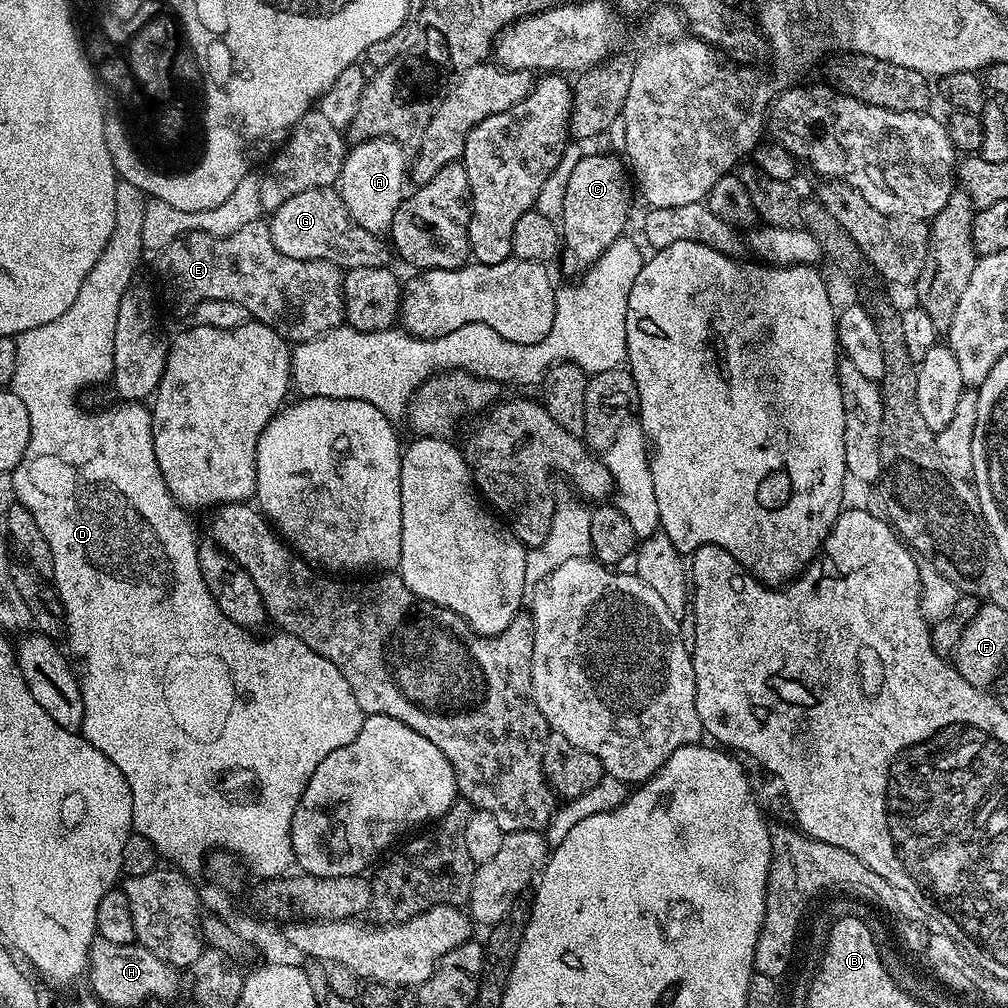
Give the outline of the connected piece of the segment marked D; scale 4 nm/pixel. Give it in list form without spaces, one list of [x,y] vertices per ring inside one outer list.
[[[117,179],[116,182],[116,213],[114,214],[114,234],[110,234],[110,242],[102,252],[102,258],[94,264],[94,270],[86,274],[86,282],[82,282],[82,290],[78,290],[78,298],[74,298],[74,306],[62,314],[54,322],[46,322],[46,326],[34,326],[34,330],[26,330],[21,336],[15,337],[16,365],[12,375],[10,388],[22,398],[30,414],[30,440],[26,446],[21,461],[10,473],[12,488],[16,491],[15,499],[30,514],[34,514],[34,522],[38,522],[38,530],[46,534],[46,542],[50,542],[52,551],[51,583],[56,583],[56,592],[60,595],[60,604],[64,607],[62,620],[68,630],[68,640],[74,651],[80,655],[84,663],[84,676],[79,677],[82,690],[82,706],[84,717],[79,731],[118,770],[122,770],[122,778],[130,786],[132,795],[132,826],[135,835],[150,838],[154,842],[157,853],[164,856],[169,865],[180,870],[196,868],[205,863],[206,857],[213,850],[223,850],[235,854],[241,861],[248,863],[248,868],[259,878],[279,878],[293,867],[292,854],[292,819],[294,810],[314,774],[318,770],[318,762],[326,758],[326,754],[334,754],[338,746],[346,746],[358,738],[358,730],[362,730],[365,712],[358,706],[358,698],[354,698],[354,690],[350,690],[350,682],[342,678],[342,670],[334,666],[322,654],[310,650],[306,642],[294,638],[283,630],[277,631],[277,636],[269,638],[265,644],[259,644],[253,633],[247,628],[240,628],[222,610],[218,610],[218,602],[210,594],[200,569],[200,548],[196,544],[196,536],[192,533],[192,524],[188,521],[189,513],[176,503],[170,494],[166,482],[162,478],[162,470],[158,466],[158,458],[154,454],[154,434],[152,433],[152,413],[143,403],[120,402],[117,408],[108,408],[105,412],[83,412],[76,405],[76,395],[83,388],[92,388],[95,384],[111,381],[114,371],[114,332],[118,319],[118,306],[121,305],[122,294],[131,278],[122,276],[122,272],[138,272],[126,268],[126,260],[130,256],[130,248],[144,248],[142,242],[132,238],[134,232],[134,200],[142,198],[144,192],[132,192],[130,182]]]

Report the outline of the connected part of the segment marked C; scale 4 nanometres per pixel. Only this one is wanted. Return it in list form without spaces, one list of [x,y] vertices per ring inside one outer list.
[[[591,152],[584,156],[570,175],[560,217],[562,253],[560,263],[568,278],[581,275],[602,253],[625,233],[632,182],[621,157]]]

